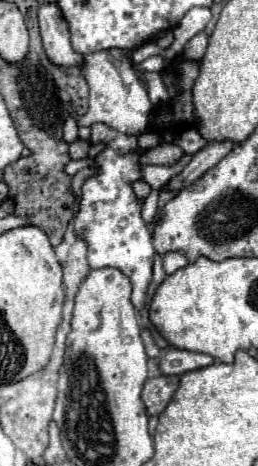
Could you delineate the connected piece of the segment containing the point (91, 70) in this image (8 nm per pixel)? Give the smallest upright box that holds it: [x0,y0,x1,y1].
[78,50,152,134]

